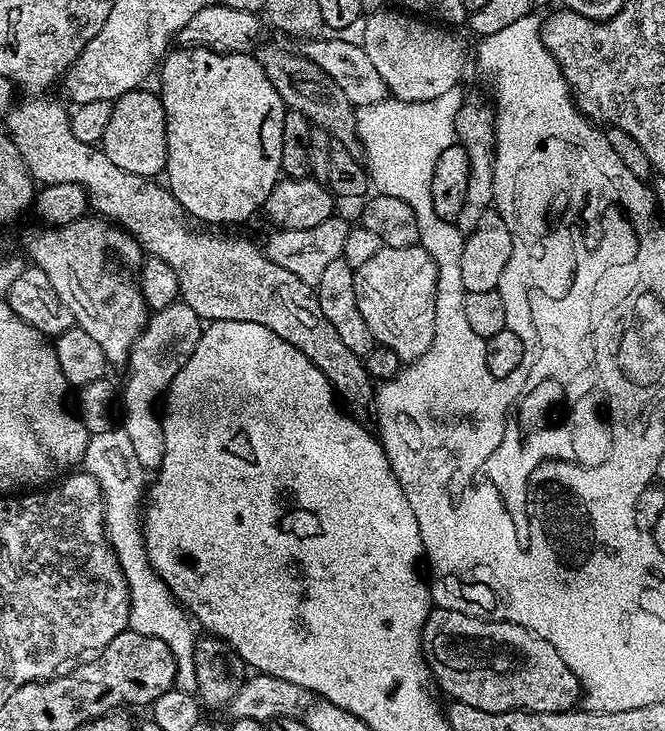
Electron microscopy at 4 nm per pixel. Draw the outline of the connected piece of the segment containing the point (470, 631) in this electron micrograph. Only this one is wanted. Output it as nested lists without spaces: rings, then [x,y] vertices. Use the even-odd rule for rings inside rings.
[[[433,607],[424,623],[422,642],[435,687],[441,693],[449,692],[455,703],[478,706],[487,712],[567,712],[577,707],[576,699],[581,699],[580,679],[562,662],[560,651],[523,624],[473,616],[467,610]]]

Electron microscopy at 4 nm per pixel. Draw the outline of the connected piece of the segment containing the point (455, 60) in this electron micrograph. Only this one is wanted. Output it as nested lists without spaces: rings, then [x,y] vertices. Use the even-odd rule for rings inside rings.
[[[381,10],[367,17],[362,47],[383,78],[389,93],[401,103],[429,101],[459,85],[464,50],[459,40],[442,26],[395,10]]]

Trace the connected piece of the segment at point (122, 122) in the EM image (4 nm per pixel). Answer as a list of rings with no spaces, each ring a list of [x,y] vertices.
[[[141,86],[122,94],[112,104],[110,122],[106,122],[102,147],[106,158],[130,174],[156,178],[168,166],[168,139],[166,138],[166,114],[155,91],[147,92]]]

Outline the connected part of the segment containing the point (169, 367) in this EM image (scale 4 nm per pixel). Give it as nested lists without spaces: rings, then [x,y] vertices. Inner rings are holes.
[[[177,302],[166,306],[165,308],[153,311],[148,317],[148,323],[145,324],[140,332],[139,338],[134,342],[132,352],[128,356],[126,371],[128,371],[128,381],[122,384],[122,400],[124,396],[124,420],[122,427],[126,434],[130,434],[130,442],[134,446],[134,455],[145,470],[159,469],[162,458],[164,457],[164,425],[162,423],[162,401],[166,393],[172,387],[174,378],[178,370],[182,370],[184,363],[194,354],[194,346],[198,346],[200,334],[202,331],[202,321],[190,306],[183,302]]]

